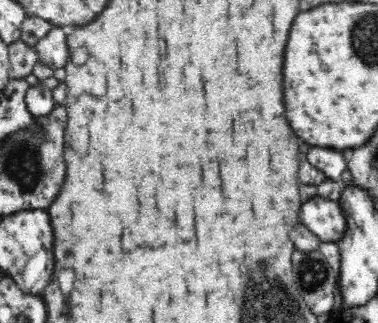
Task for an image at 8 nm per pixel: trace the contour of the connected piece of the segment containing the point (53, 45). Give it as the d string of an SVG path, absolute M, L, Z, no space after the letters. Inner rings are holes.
M54 27L47 33L47 36L43 36L35 44L36 54L49 68L63 68L70 60L71 50L67 45L66 34L66 29Z

